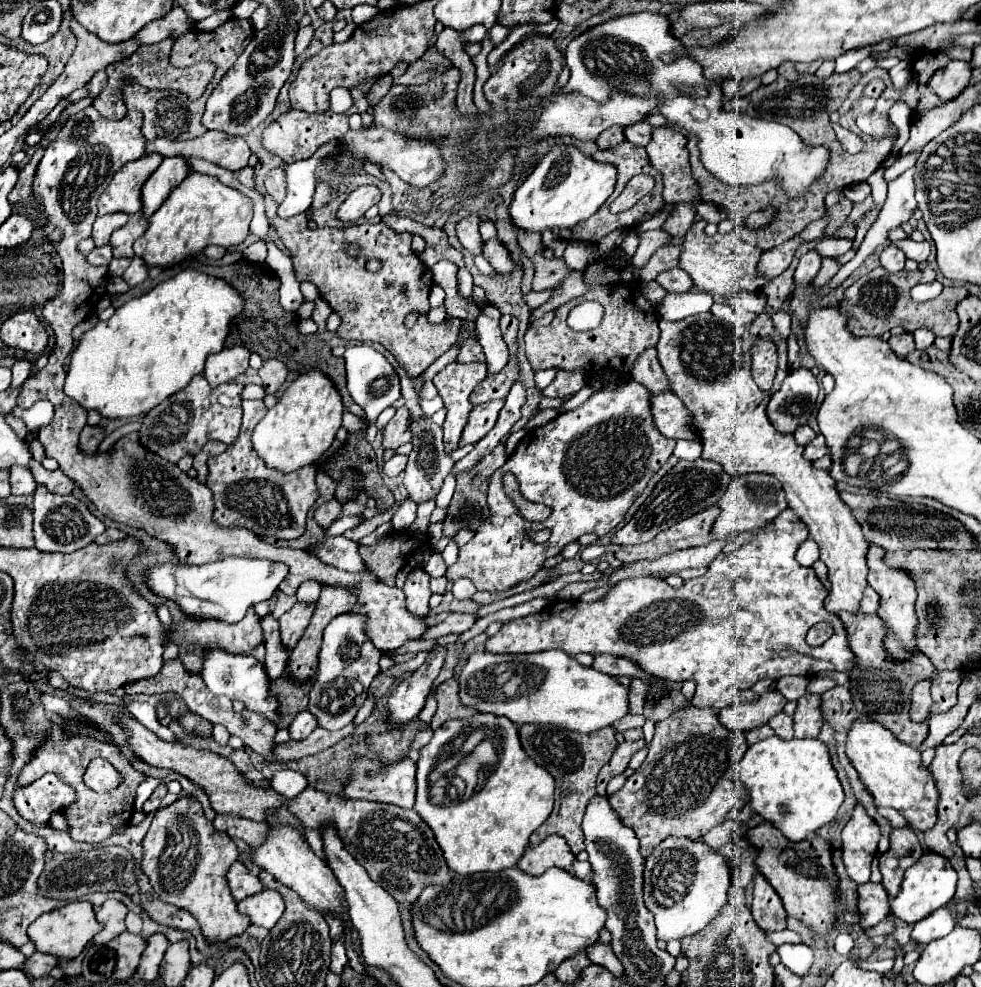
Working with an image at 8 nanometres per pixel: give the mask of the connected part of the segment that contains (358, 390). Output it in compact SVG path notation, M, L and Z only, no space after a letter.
M350 346L344 352L346 360L346 378L348 378L348 390L352 398L364 408L366 418L369 420L369 429L366 433L366 439L372 443L375 440L378 429L375 427L376 418L382 410L390 408L398 398L400 398L400 378L390 366L390 362L372 346Z

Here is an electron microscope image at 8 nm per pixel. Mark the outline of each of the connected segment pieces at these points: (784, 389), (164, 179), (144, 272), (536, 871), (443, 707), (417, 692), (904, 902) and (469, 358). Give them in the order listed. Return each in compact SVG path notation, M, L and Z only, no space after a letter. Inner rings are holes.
M790 370L778 392L768 402L768 418L780 432L794 432L794 428L808 422L816 406L818 380L806 370Z
M168 156L142 188L144 216L152 216L168 198L168 194L190 174L190 164L184 156Z
M138 256L132 258L132 264L128 266L128 270L122 274L122 278L130 284L130 286L138 286L148 278L148 266L144 260L140 260Z
M552 834L544 838L542 844L528 848L518 862L518 868L530 876L540 876L552 866L570 870L572 862L574 862L574 854L570 846L566 846L566 840L558 834Z
M450 678L438 686L436 700L438 700L438 710L430 722L432 730L440 728L450 718L466 718L476 712L472 706L462 706L462 702L458 698L458 680L456 678Z
M436 644L428 652L426 662L410 678L402 680L396 686L396 690L390 694L390 700L388 700L392 722L402 724L418 716L418 712L424 708L424 700L430 694L436 676L442 670L444 656L446 656L446 646Z
M926 852L914 866L906 870L898 896L890 900L890 910L896 918L908 924L916 924L918 920L922 920L924 916L928 916L930 912L934 912L936 908L944 906L948 900L954 898L956 882L958 882L958 876L956 876L956 870L950 866L948 858L934 852Z
M470 336L464 344L462 344L462 348L460 348L460 354L458 354L458 358L456 358L458 362L476 362L476 360L480 360L480 362L484 362L484 354L482 354L482 346L474 340L474 336Z

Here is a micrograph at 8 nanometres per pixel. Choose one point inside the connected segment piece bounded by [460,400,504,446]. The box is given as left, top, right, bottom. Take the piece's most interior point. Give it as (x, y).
(482, 419)

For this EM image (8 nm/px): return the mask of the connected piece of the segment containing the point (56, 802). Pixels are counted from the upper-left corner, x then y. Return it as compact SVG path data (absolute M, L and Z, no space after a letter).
M44 774L40 780L14 792L16 810L30 822L46 824L50 812L62 810L74 802L74 790L58 780L56 774Z

